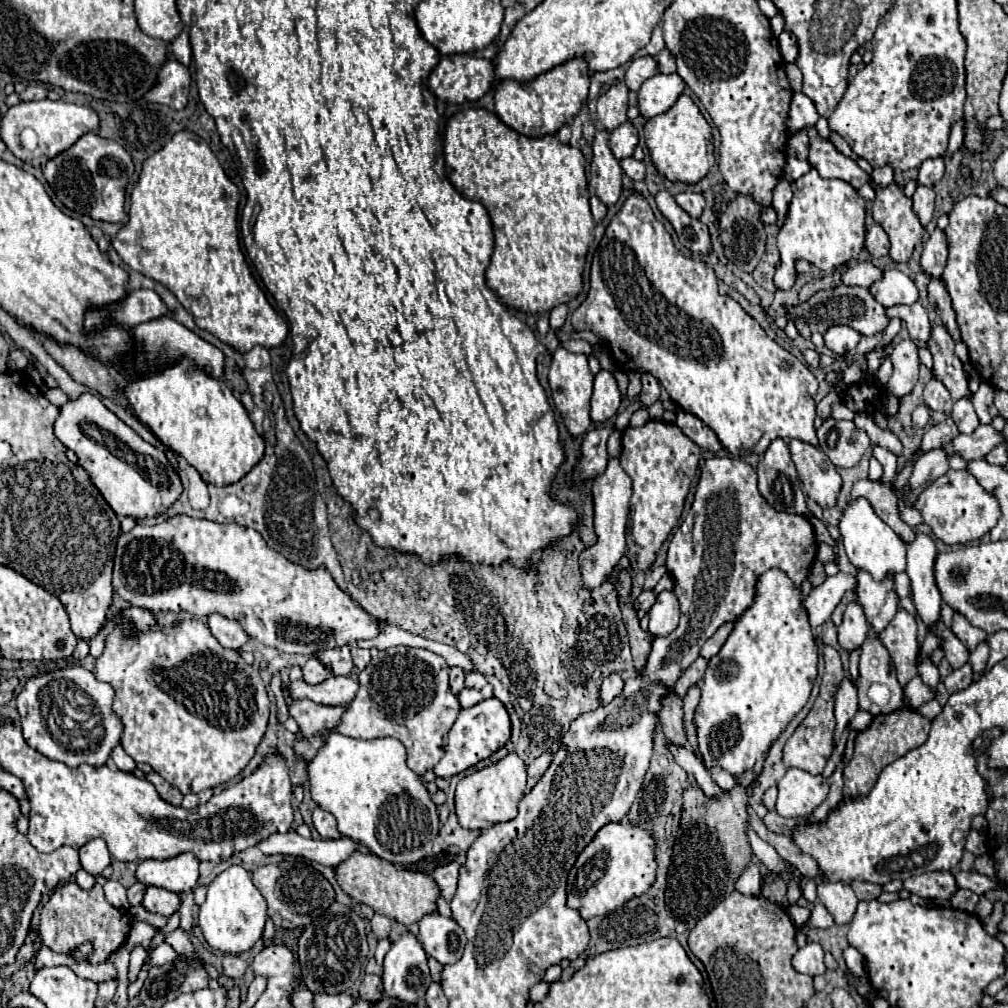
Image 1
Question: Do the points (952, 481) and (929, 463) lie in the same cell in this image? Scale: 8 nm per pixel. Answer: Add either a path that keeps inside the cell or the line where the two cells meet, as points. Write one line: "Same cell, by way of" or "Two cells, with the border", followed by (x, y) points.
Two cells, with the border (913, 507), (914, 499), (917, 499), (917, 496), (927, 486), (930, 486), (930, 483), (935, 478), (946, 474), (950, 469)

